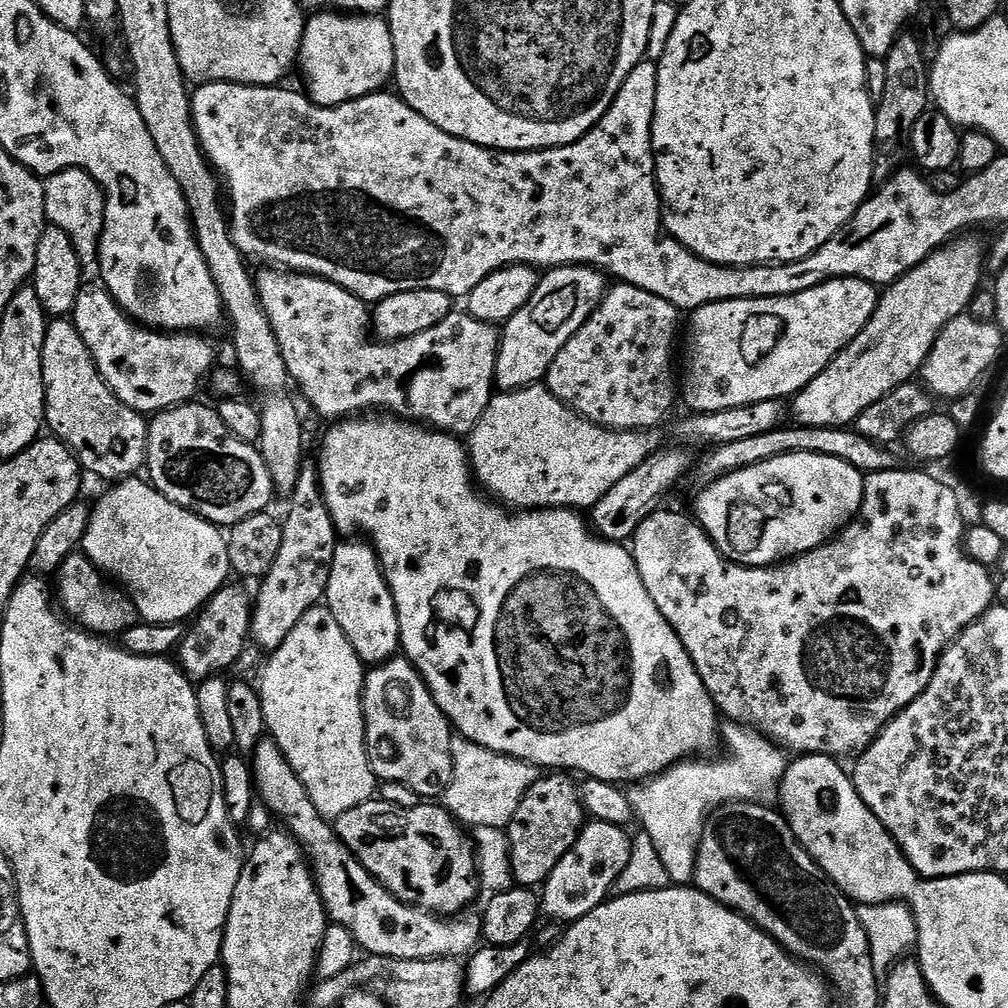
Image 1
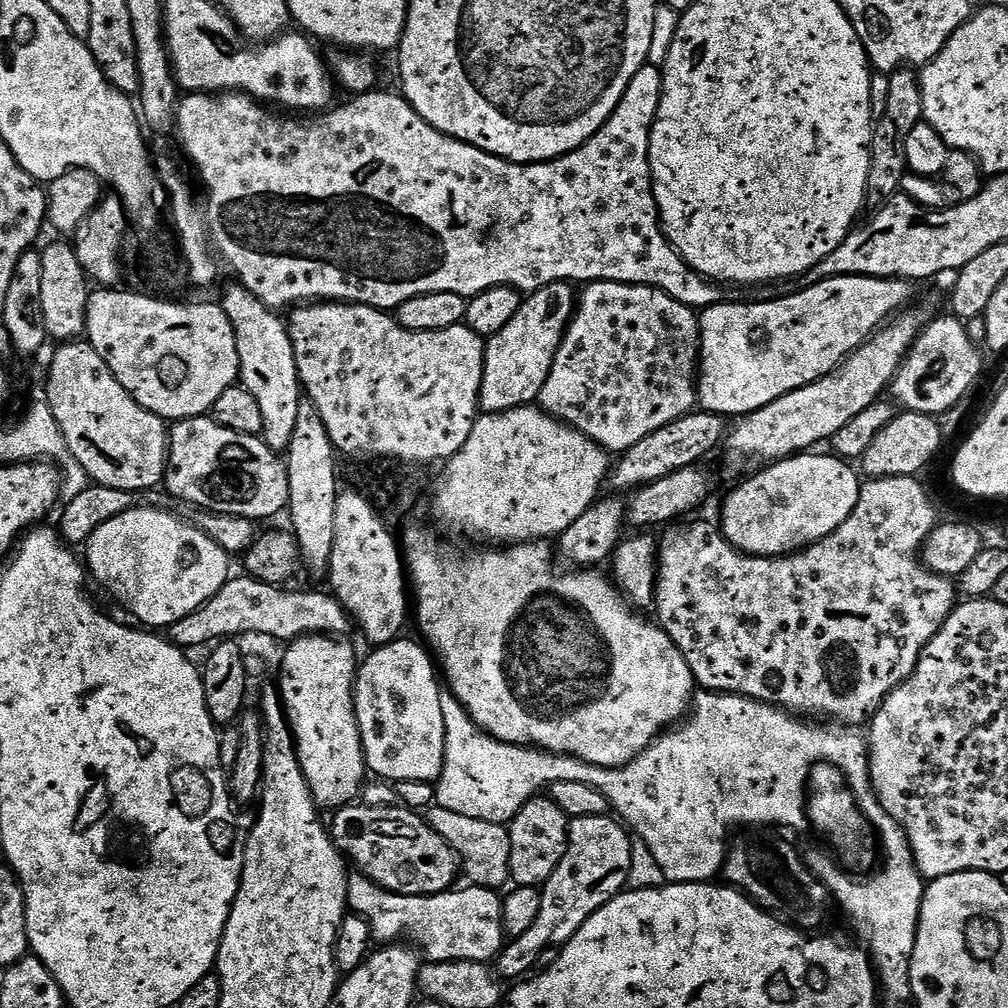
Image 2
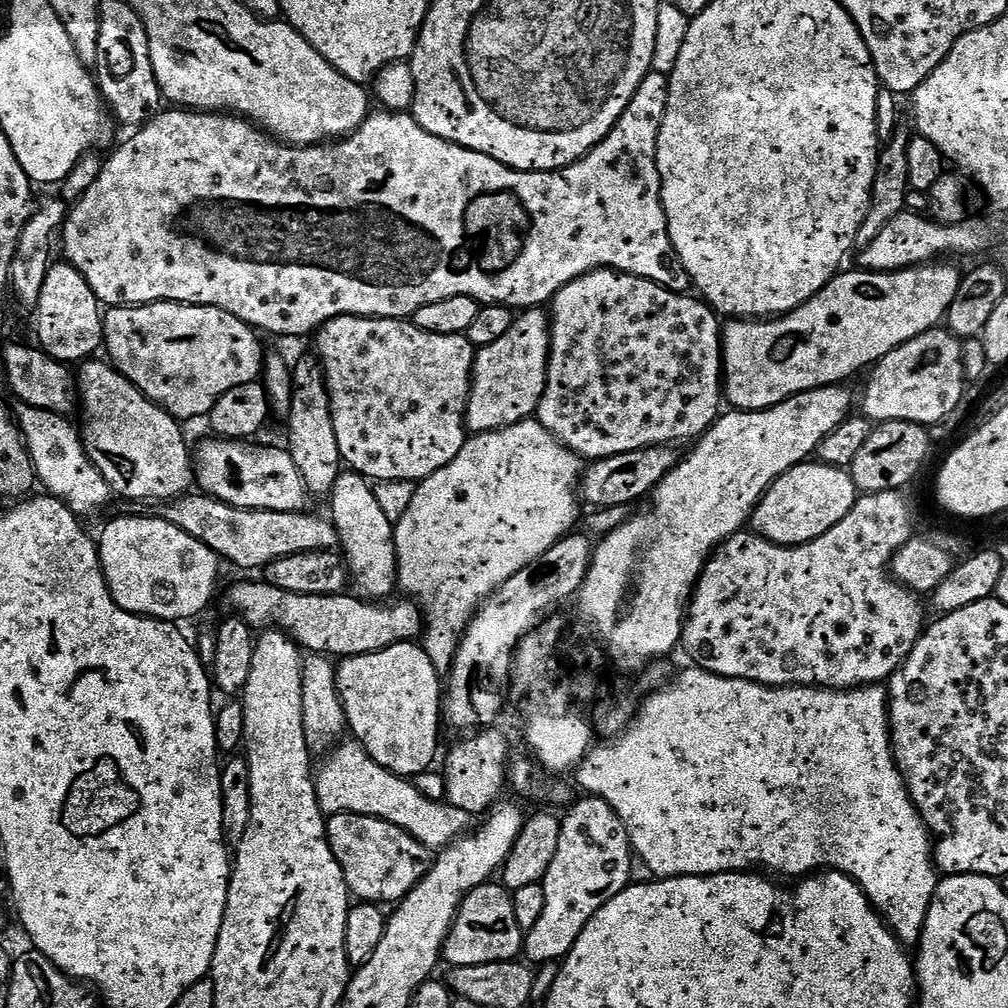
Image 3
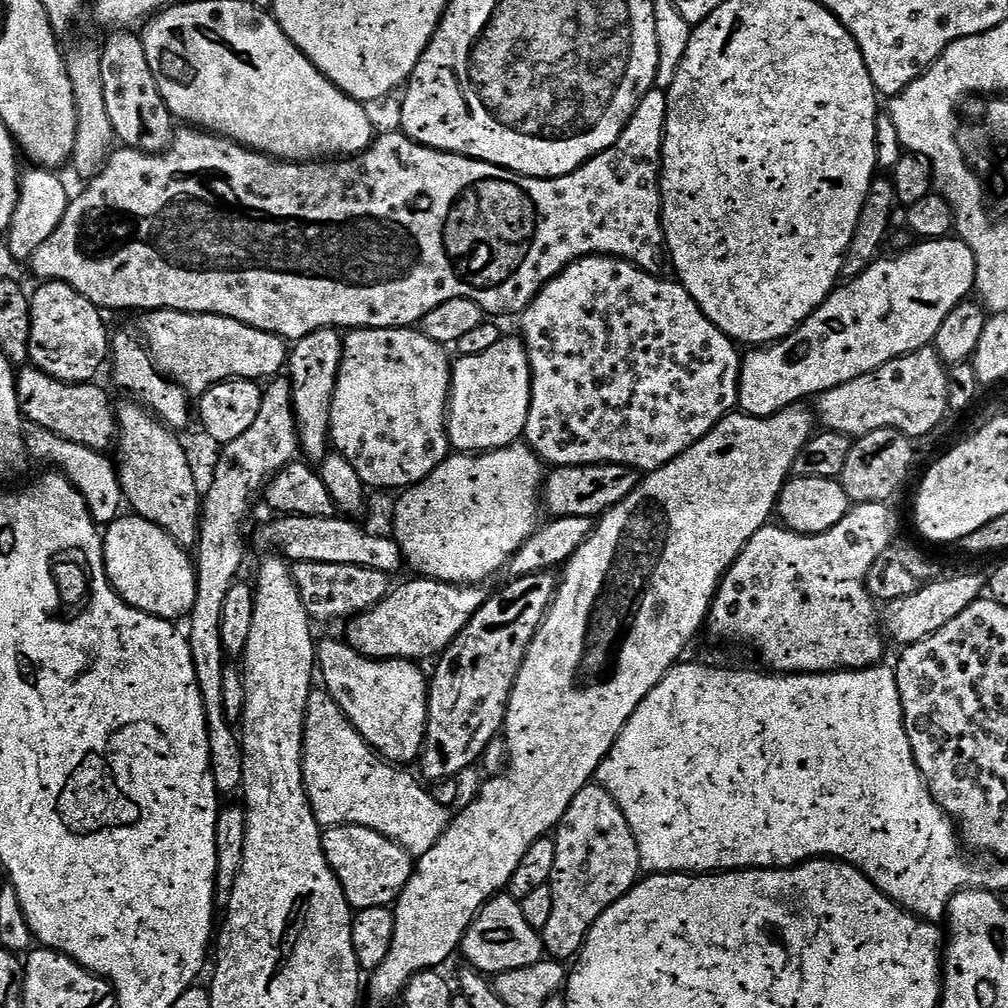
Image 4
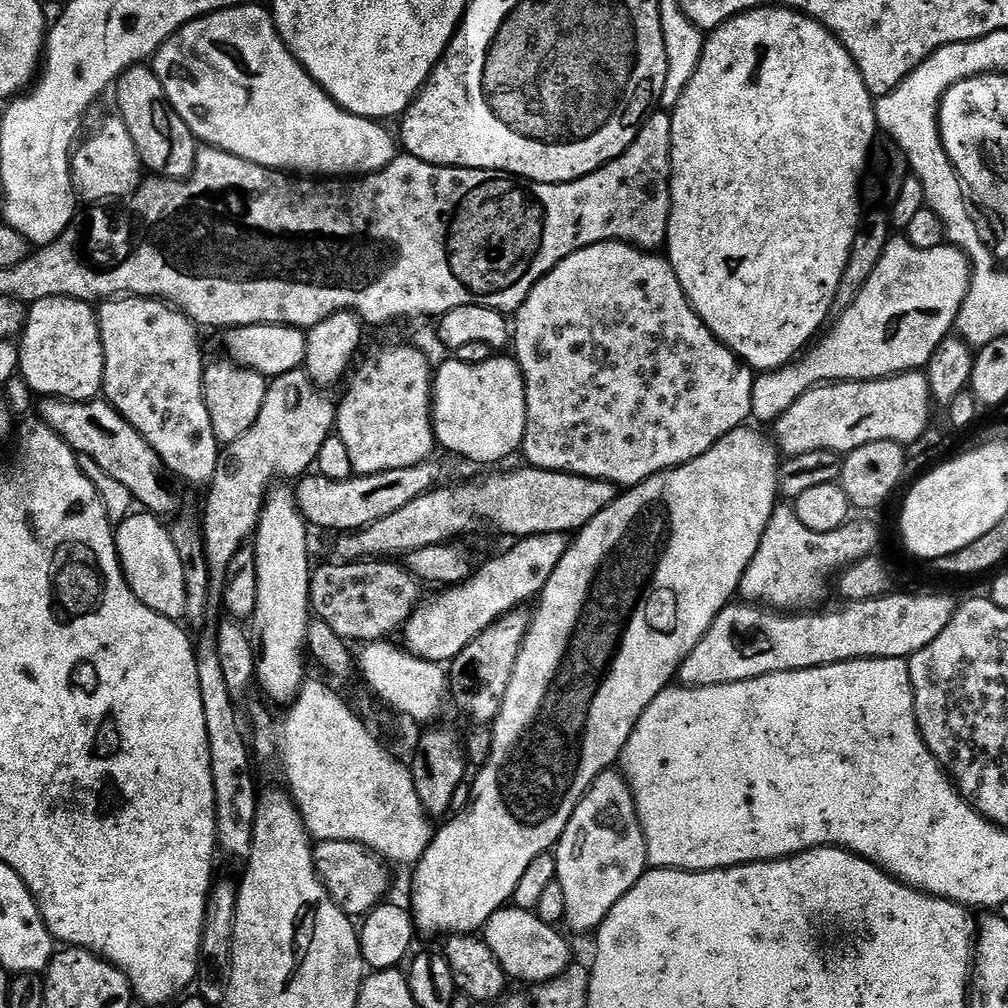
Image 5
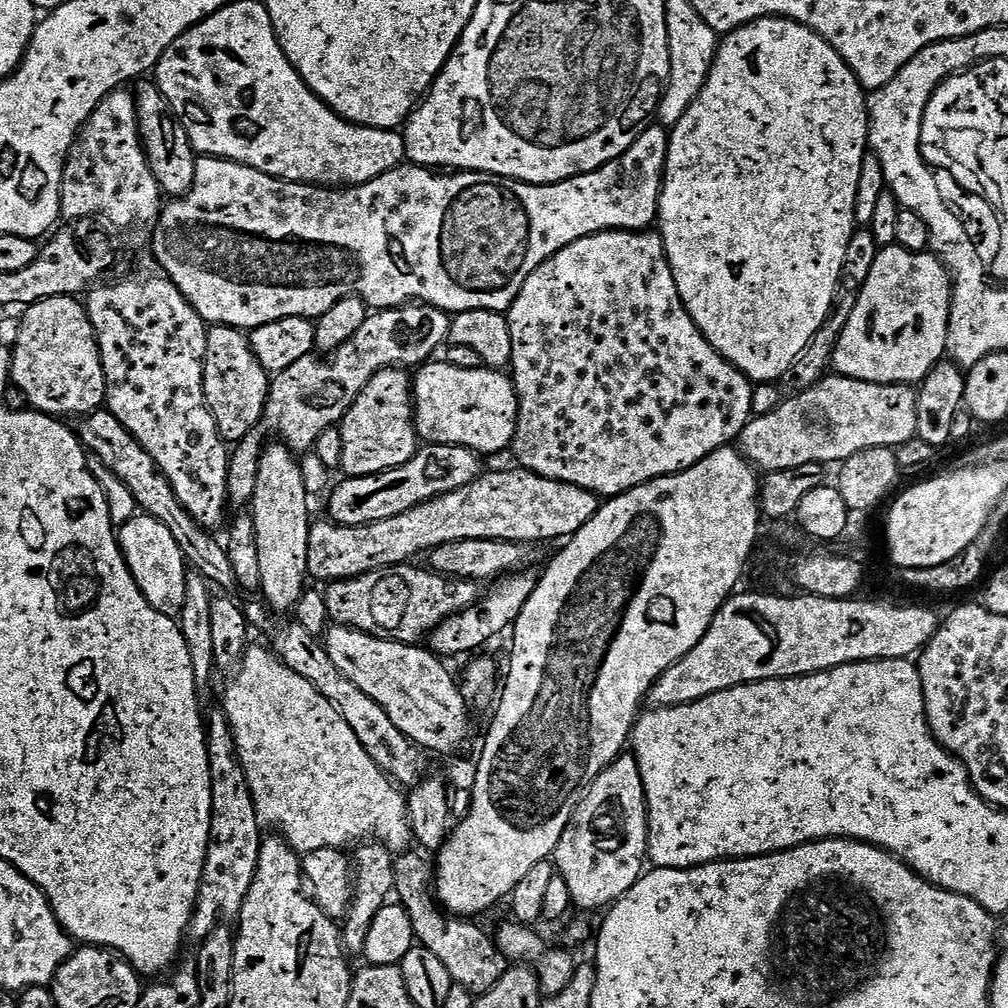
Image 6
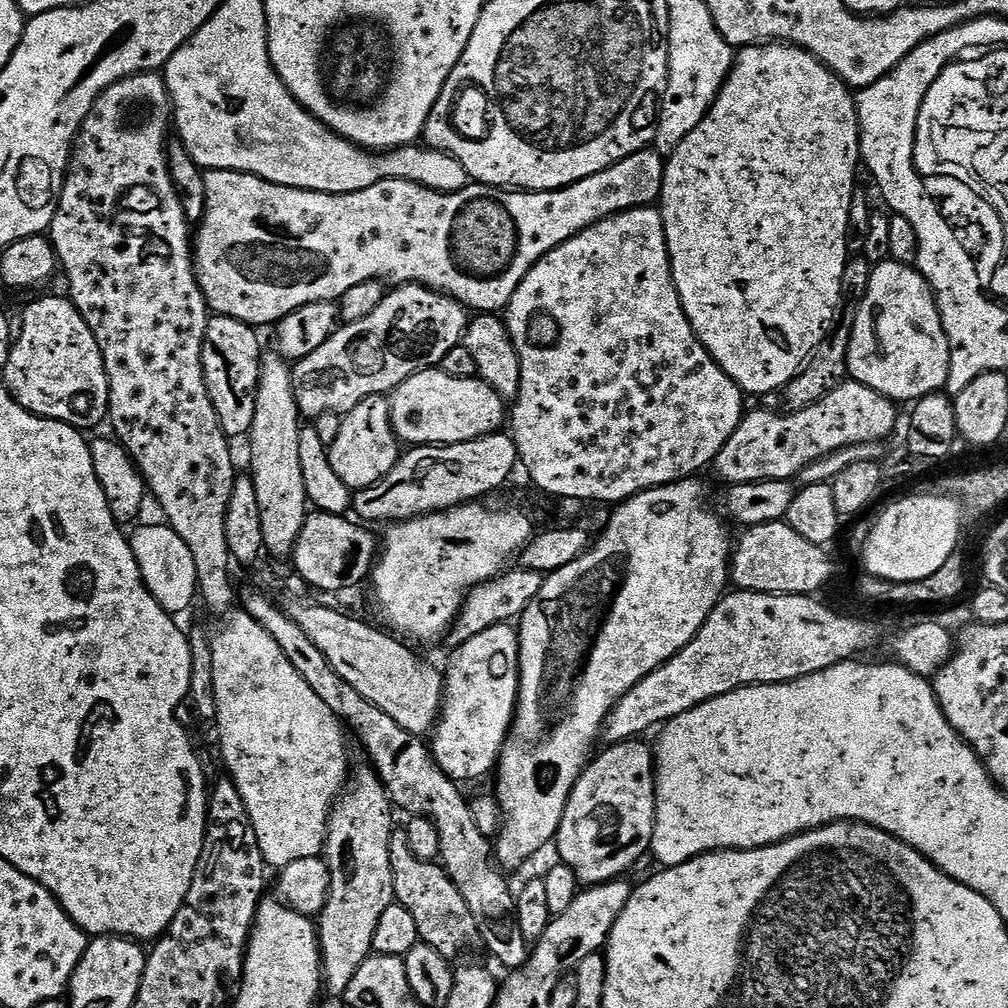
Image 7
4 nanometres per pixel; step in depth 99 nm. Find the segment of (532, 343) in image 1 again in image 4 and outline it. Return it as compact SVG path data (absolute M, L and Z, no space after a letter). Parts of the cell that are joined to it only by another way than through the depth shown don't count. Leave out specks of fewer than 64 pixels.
M501 335L490 350L473 356L460 356L452 366L452 394L448 397L448 442L457 453L475 454L493 452L517 443L523 437L524 427L532 405L532 371L528 347L519 335Z

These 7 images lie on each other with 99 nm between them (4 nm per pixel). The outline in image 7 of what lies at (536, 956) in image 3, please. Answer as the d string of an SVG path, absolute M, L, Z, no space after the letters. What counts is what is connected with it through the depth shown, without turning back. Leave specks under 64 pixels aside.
M633 738L605 747L605 752L601 751L581 774L566 802L554 848L560 851L559 859L576 872L581 885L606 884L610 880L621 879L627 868L634 867L644 855L649 855L656 821L656 769L653 749L640 743L644 742Z

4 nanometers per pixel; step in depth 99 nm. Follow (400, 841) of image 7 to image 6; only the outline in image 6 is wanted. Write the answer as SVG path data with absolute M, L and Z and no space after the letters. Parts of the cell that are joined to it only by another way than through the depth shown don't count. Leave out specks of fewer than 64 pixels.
M410 850L397 855L393 863L393 872L395 874L395 895L399 903L410 914L417 941L421 947L430 950L445 963L453 983L462 986L473 996L488 993L502 975L499 949L493 937L476 926L475 921L455 918L441 908L432 891L433 865L414 853L415 851Z

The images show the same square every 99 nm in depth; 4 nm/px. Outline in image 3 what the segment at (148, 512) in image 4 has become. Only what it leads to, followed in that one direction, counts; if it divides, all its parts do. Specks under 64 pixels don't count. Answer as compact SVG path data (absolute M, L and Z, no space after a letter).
M107 359L83 361L75 373L74 388L82 412L84 408L82 437L85 452L117 497L125 496L128 502L171 502L185 495L191 489L188 487L193 487L194 460L190 448L188 452L188 440L180 429L183 428L181 421L158 407L153 400L147 400Z

